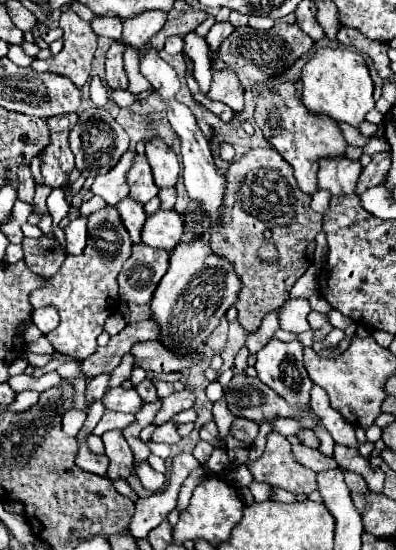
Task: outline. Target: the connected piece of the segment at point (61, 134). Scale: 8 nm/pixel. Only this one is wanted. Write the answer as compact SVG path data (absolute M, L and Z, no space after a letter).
M77 113L69 115L57 115L53 119L47 119L51 129L51 143L43 151L41 159L41 173L45 179L45 185L49 187L65 187L67 173L73 171L73 153L69 149L69 131L77 123Z

